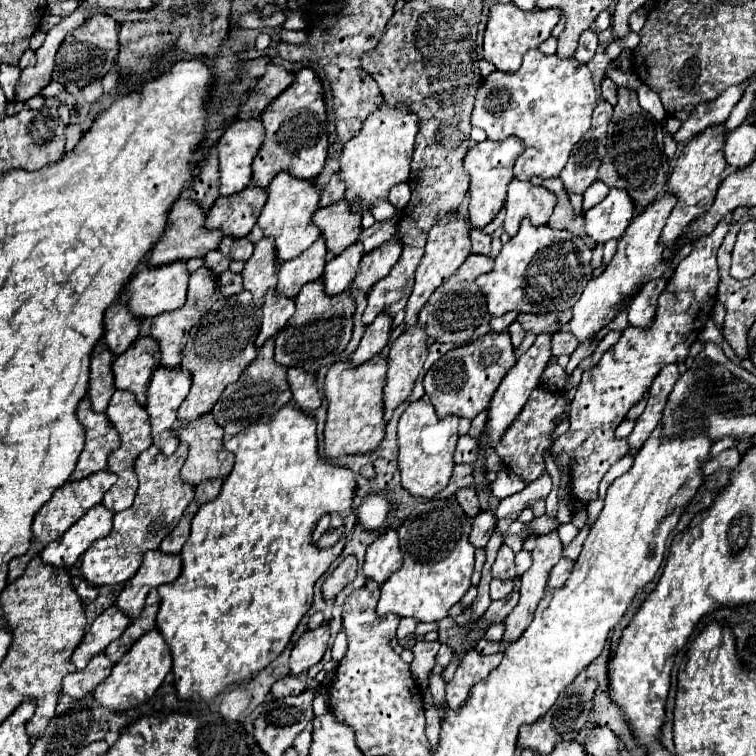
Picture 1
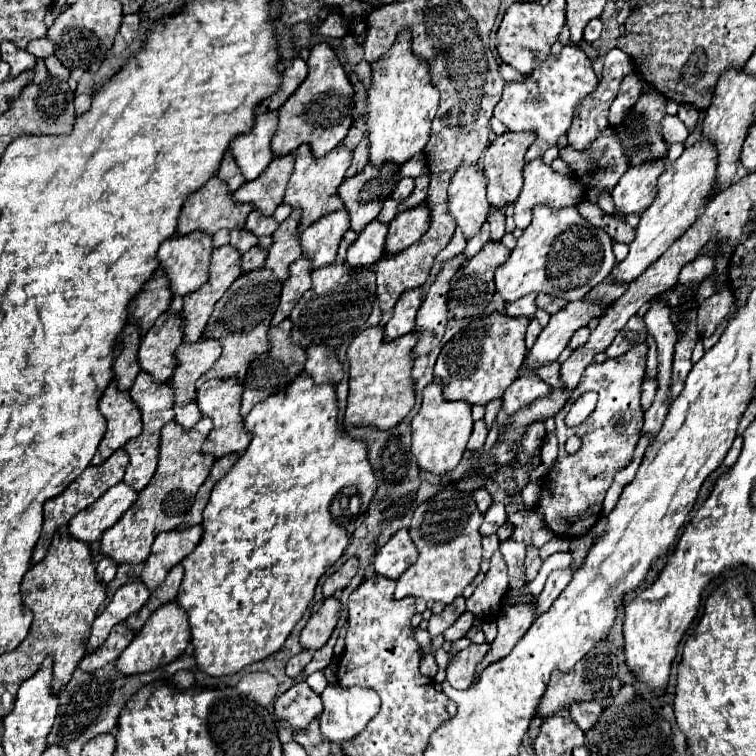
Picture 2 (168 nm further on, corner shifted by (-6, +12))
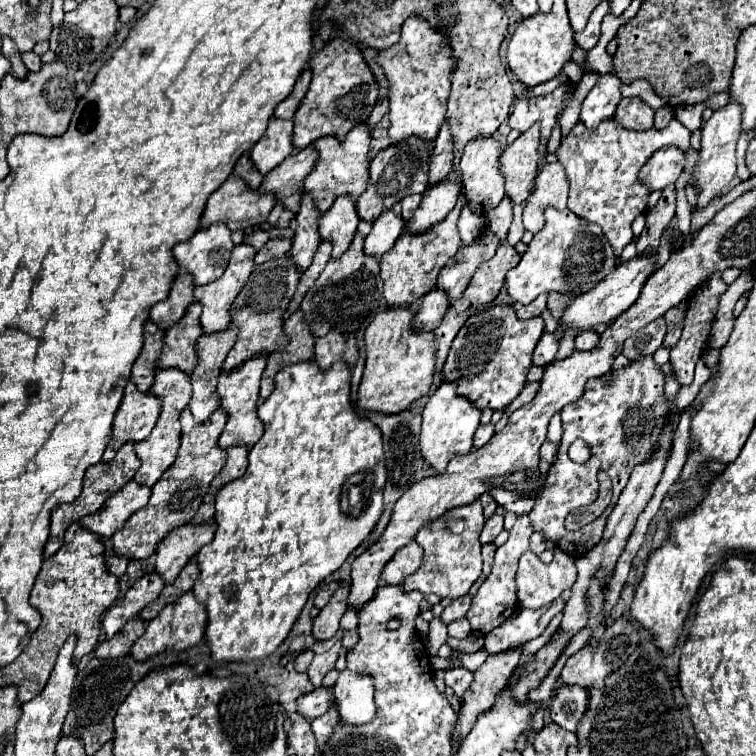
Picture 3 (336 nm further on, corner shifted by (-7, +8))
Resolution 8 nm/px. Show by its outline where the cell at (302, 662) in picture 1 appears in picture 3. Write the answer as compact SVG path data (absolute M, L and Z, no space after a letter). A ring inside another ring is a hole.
M340 584L330 602L314 618L314 638L328 640L338 632L338 622L346 612L346 600L348 600L348 586Z

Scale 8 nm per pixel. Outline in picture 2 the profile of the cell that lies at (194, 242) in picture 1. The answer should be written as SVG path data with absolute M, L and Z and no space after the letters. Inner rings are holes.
M211 178L207 184L203 184L203 188L191 192L181 208L179 214L179 224L177 224L177 236L185 236L191 232L203 232L207 236L213 236L219 230L235 230L235 228L243 228L247 214L253 208L249 204L233 204L231 202L231 194L225 186L225 182L221 182L219 178Z

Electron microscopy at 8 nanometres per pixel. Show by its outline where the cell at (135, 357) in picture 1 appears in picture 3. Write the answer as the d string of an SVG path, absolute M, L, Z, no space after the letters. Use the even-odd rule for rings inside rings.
M194 302L186 316L174 324L164 338L164 350L160 356L160 368L180 368L182 372L192 374L198 356L196 356L196 342L204 334L200 328L200 314L202 304Z

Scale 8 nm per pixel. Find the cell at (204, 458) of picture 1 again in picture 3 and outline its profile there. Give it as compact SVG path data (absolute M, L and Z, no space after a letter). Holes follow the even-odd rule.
M262 352L258 356L248 358L238 368L220 374L220 380L218 380L218 394L222 396L222 406L220 408L228 412L226 428L224 428L224 432L222 432L220 440L218 440L218 444L224 450L230 448L230 446L254 446L260 440L260 436L264 434L264 424L258 418L256 410L258 410L260 378L262 378L262 372L266 368L266 358L268 358L268 352Z

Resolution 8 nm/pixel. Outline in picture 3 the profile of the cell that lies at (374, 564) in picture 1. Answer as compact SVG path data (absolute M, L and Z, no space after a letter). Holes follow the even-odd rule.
M412 540L408 546L404 546L394 554L394 558L384 568L382 578L388 584L402 584L406 576L414 574L420 568L420 564L422 564L422 548L418 546L418 542Z

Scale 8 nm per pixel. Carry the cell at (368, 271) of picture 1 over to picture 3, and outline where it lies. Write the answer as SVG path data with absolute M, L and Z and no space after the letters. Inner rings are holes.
M448 172L446 178L426 188L422 194L422 202L414 212L414 218L406 222L408 232L424 232L444 220L444 216L456 206L462 188L456 180L456 172Z

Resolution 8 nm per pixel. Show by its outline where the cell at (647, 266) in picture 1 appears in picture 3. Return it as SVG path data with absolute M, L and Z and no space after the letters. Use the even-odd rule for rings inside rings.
M730 100L724 108L716 110L712 118L702 126L702 150L696 166L696 184L700 186L698 208L704 208L712 198L720 196L724 186L736 176L736 144L742 134L742 108L736 100Z

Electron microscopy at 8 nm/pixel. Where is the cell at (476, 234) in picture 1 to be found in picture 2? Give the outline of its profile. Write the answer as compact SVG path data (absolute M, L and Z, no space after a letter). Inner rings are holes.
M491 210L489 214L489 226L491 226L491 240L501 240L505 234L505 214L503 210Z

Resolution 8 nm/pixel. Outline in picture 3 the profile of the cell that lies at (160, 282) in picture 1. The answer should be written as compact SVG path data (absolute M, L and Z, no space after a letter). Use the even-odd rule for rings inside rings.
M216 222L206 230L198 230L190 240L174 246L172 254L180 268L194 276L198 286L218 280L224 274L234 242L230 228L224 222Z

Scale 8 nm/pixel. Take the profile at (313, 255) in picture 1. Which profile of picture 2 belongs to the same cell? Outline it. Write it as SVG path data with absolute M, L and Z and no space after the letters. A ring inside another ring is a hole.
M339 210L323 216L301 234L303 256L311 260L313 268L323 268L335 260L339 242L343 234L349 230L347 212Z

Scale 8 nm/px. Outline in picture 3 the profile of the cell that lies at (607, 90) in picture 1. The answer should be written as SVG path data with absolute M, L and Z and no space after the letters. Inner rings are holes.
M638 96L622 98L616 108L614 120L630 130L650 130L654 128L654 110Z

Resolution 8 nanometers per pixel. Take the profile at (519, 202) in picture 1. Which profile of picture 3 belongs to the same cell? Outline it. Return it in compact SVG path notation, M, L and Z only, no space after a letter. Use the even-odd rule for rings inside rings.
M560 162L540 166L532 194L524 208L524 228L532 234L544 228L544 208L554 206L564 210L568 202L568 176Z

